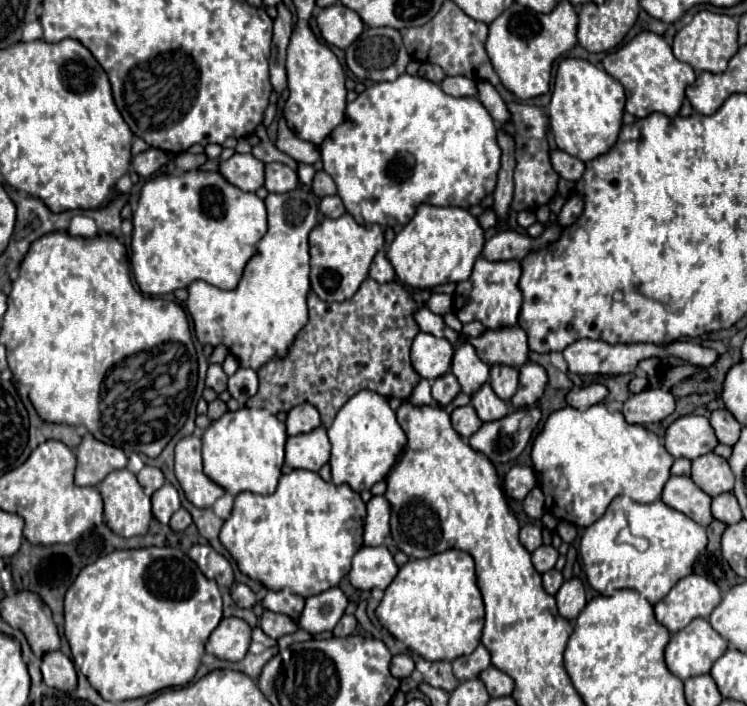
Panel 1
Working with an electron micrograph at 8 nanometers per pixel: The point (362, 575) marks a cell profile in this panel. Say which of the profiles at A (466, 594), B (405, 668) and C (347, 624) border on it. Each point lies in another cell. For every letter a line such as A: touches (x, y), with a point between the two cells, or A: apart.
A: touches (391, 581)
B: apart
C: apart

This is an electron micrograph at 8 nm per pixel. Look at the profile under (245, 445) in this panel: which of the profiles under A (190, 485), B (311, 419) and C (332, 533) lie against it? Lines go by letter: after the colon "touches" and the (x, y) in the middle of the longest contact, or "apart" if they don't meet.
A: touches (203, 469)
B: touches (286, 428)
C: touches (259, 493)

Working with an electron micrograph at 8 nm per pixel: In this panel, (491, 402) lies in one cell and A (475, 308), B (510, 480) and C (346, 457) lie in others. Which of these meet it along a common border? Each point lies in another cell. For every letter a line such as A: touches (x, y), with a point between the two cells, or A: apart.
A: apart
B: apart
C: apart

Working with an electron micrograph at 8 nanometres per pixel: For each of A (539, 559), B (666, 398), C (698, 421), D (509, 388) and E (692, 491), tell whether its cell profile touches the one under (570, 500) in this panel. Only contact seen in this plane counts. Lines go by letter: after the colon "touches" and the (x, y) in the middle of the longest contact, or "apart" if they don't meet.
A: apart
B: touches (629, 422)
C: touches (667, 449)
D: apart
E: touches (663, 486)

